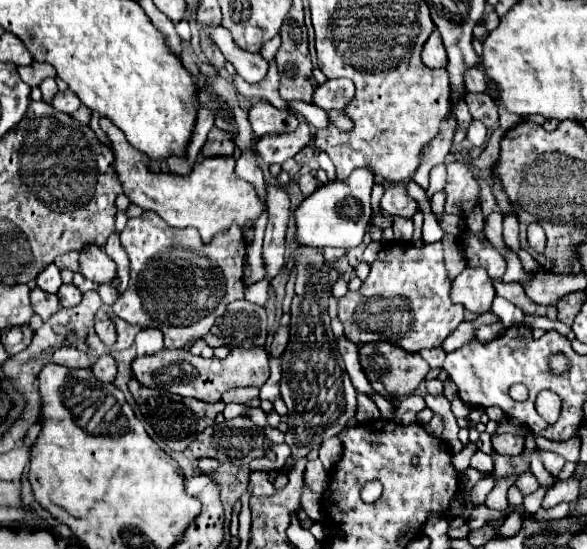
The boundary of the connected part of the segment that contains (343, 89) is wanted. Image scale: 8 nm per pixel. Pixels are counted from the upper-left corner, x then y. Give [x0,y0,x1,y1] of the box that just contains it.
[312,79,354,111]

